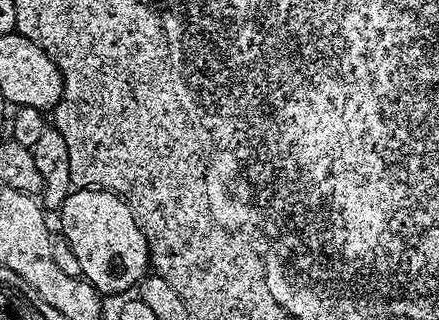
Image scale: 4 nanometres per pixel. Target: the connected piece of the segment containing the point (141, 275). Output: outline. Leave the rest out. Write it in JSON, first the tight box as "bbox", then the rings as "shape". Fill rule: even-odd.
{"bbox":[60,189,151,296],"shape":[[[74,189],[63,201],[60,214],[60,235],[67,239],[80,261],[81,278],[87,279],[103,296],[133,292],[146,278],[151,270],[148,241],[121,195],[97,189]]]}

